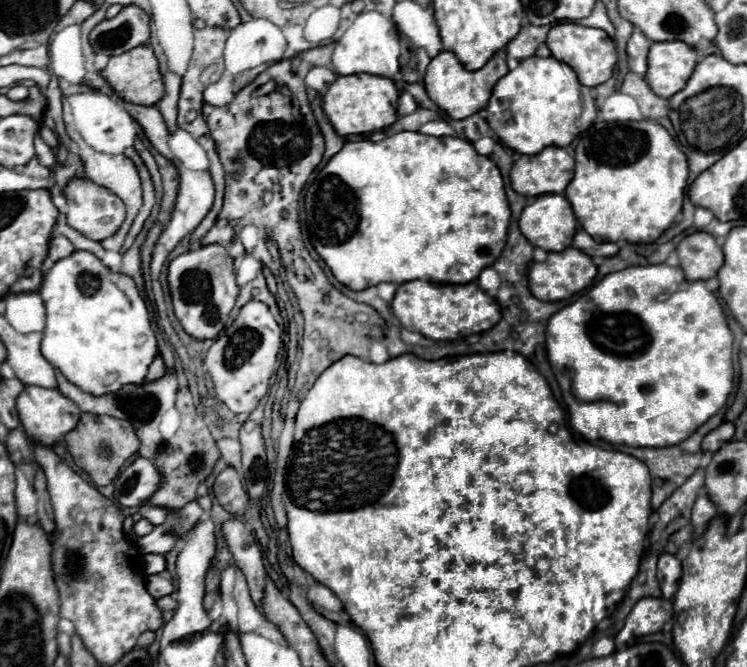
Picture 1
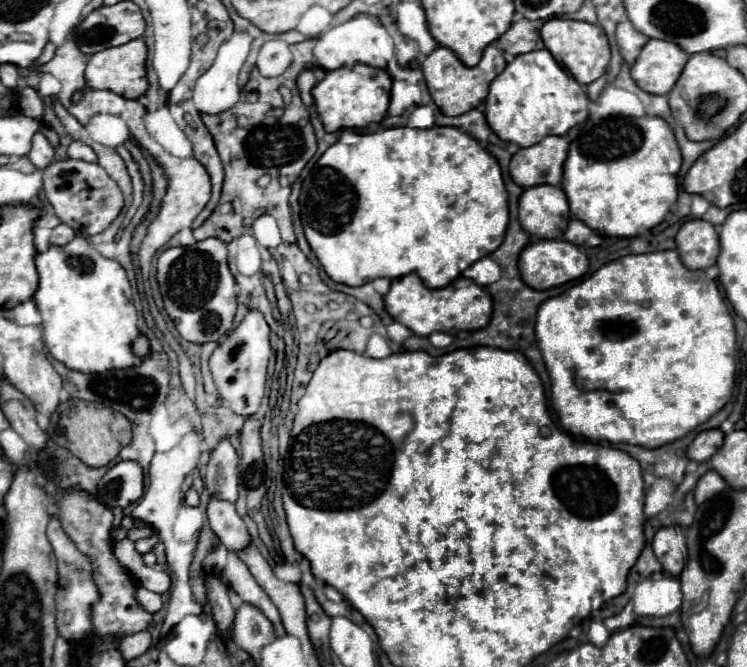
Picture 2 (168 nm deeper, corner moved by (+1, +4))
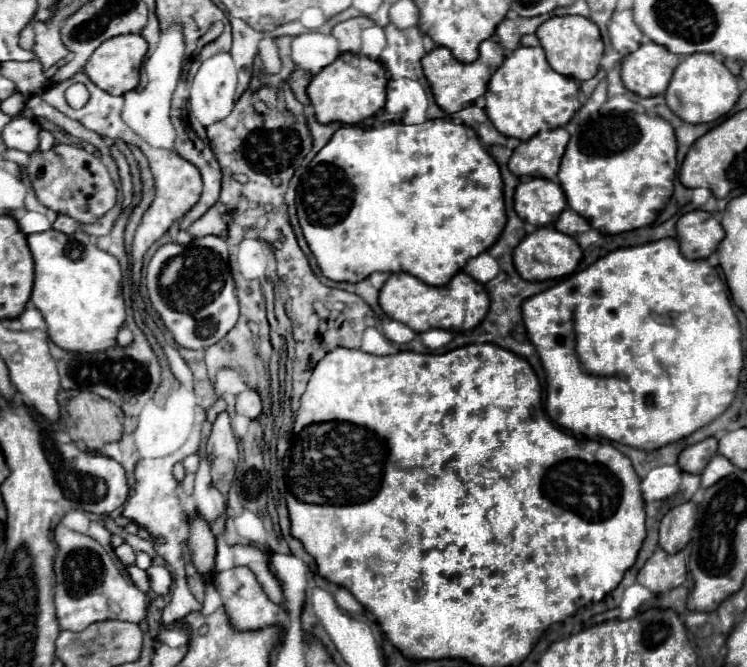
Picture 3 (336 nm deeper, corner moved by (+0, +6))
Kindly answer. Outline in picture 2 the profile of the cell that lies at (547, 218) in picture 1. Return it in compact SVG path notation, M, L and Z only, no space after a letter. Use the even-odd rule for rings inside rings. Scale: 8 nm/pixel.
M560 186L526 188L520 196L520 224L540 240L560 240L570 222L570 208Z

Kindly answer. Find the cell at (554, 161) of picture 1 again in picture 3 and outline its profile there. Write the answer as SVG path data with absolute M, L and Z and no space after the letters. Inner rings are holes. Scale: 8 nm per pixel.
M565 128L541 130L513 150L509 170L515 176L539 176L555 180L567 142L569 132Z

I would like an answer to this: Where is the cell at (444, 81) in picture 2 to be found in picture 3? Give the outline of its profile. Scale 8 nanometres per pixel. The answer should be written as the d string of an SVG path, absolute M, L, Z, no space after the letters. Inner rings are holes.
M483 40L481 42L481 46L479 46L479 58L475 62L471 62L471 64L463 64L463 62L455 60L453 54L451 54L451 50L447 50L443 46L437 46L429 54L423 56L423 72L425 72L427 80L429 80L429 86L433 90L435 102L447 114L453 114L453 112L463 110L465 106L469 106L479 96L485 94L487 82L489 82L491 74L501 66L503 58L505 58L505 50L497 42L493 42L493 40Z

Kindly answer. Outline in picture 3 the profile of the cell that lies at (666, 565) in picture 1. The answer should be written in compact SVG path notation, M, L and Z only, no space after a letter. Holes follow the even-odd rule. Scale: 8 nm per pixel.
M689 500L671 508L663 516L659 528L659 546L663 546L663 550L669 554L679 552L691 540L691 530L695 526L695 508L695 502Z

